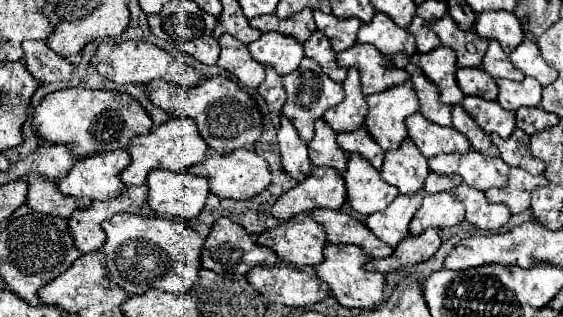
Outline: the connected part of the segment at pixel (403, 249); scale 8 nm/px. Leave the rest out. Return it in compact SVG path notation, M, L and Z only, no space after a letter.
M430 228L418 236L406 236L396 248L394 254L388 258L372 258L370 262L366 262L366 270L372 272L392 272L410 264L418 264L428 260L432 254L436 254L436 250L440 248L442 238L438 234L438 228Z

